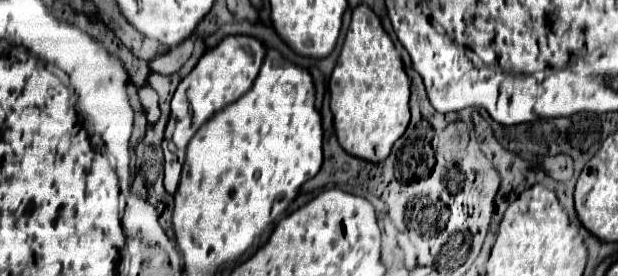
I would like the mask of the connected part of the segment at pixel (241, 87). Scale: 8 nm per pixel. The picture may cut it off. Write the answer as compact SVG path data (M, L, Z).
M226 35L216 47L206 49L196 67L186 79L180 81L174 99L172 113L164 133L164 187L168 193L174 193L180 181L180 171L186 155L186 145L192 135L220 109L240 99L258 77L262 61L266 57L266 45L250 35Z

